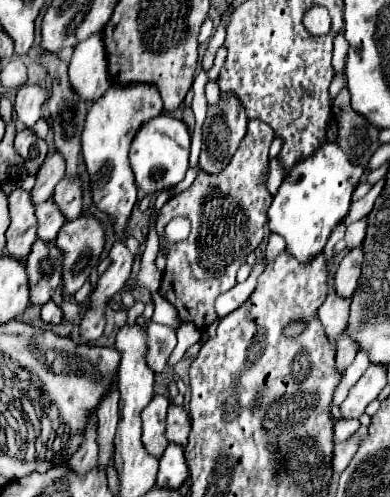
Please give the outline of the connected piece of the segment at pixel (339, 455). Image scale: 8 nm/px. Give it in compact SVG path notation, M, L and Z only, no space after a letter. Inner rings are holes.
M361 426L351 438L335 444L335 450L333 450L333 470L335 470L335 474L341 474L347 468L347 464L355 456L355 452L361 446L361 442L365 440L365 436L367 436L367 428Z

